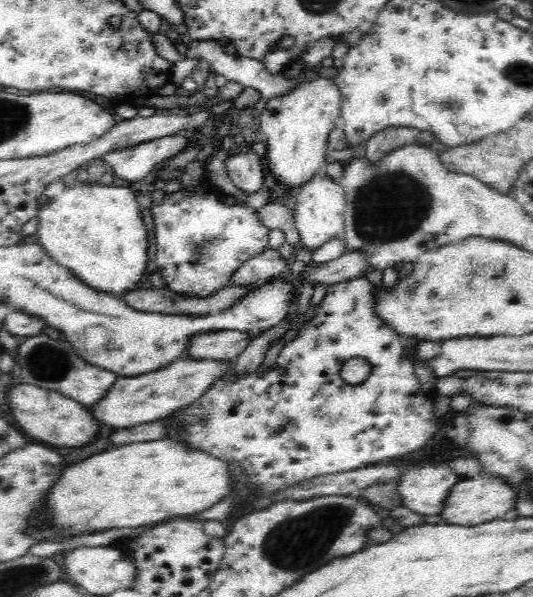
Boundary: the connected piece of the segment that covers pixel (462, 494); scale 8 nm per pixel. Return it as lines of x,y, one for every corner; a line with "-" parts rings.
481,473
474,478
460,479
457,485
454,485
440,515
446,524
478,525
484,521
498,519
510,509
514,509
517,498
517,490
508,482
501,481
500,477
497,479
490,474

